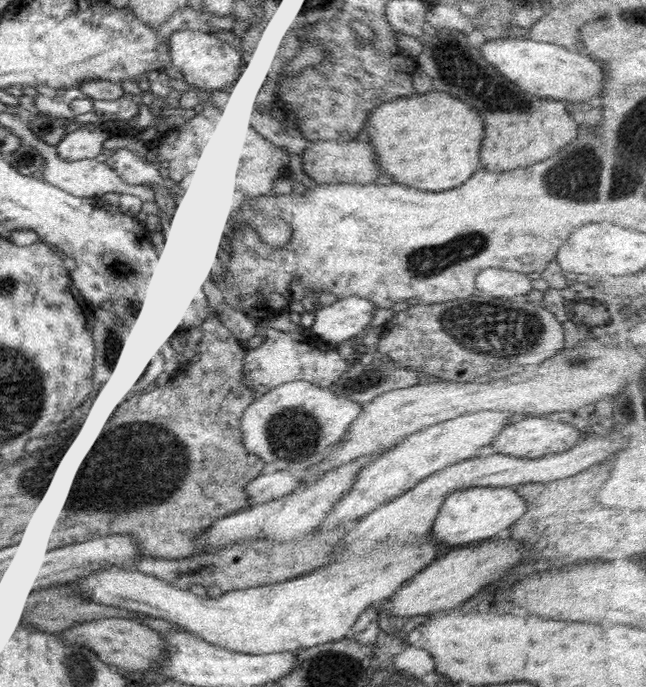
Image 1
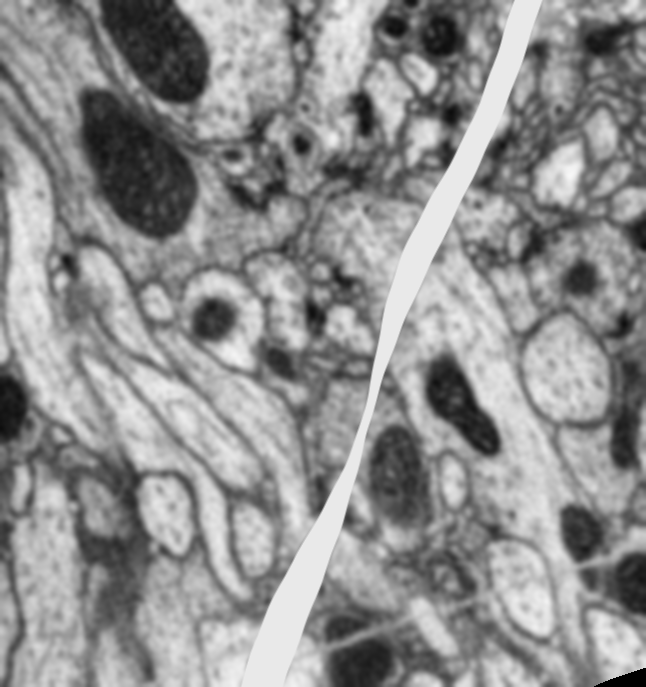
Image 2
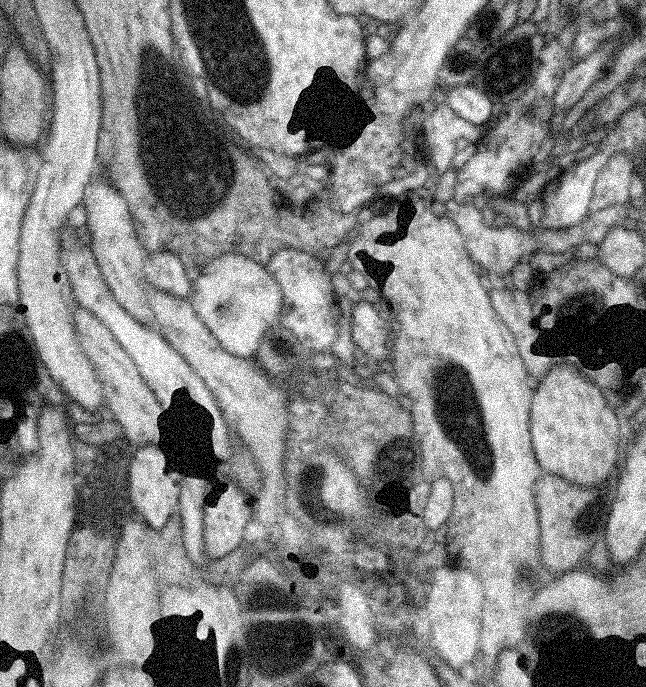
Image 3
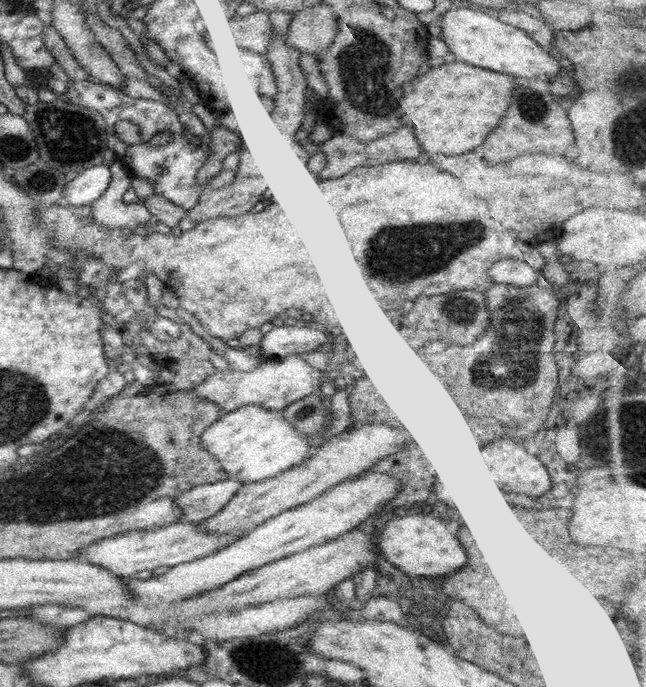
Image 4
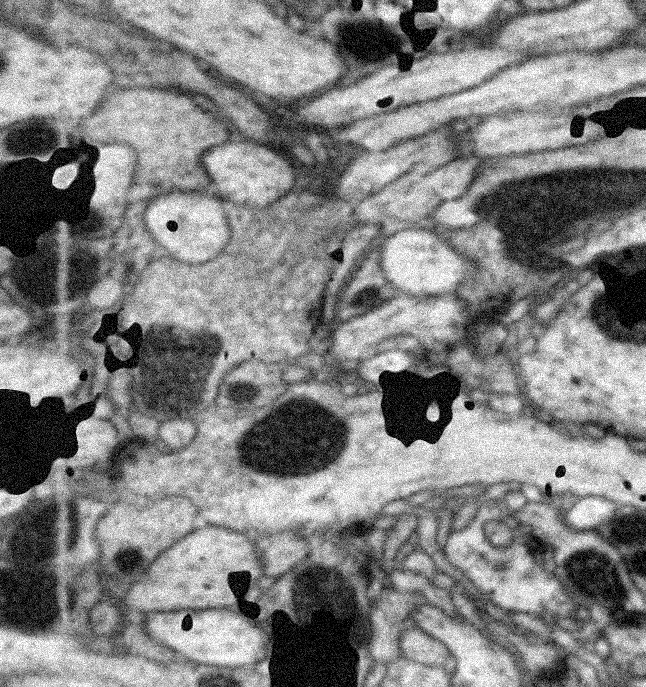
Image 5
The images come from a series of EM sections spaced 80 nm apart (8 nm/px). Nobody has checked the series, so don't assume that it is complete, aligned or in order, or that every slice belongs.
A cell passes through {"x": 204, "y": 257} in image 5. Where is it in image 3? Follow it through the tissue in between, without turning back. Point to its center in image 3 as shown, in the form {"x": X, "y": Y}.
{"x": 225, "y": 510}

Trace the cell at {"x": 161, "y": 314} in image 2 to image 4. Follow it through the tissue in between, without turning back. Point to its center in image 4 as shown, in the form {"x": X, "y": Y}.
{"x": 198, "y": 503}

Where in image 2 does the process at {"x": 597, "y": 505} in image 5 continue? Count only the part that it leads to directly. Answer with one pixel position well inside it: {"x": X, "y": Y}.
{"x": 426, "y": 74}

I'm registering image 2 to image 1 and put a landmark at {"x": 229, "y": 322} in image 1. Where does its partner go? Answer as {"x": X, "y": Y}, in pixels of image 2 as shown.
{"x": 306, "y": 227}

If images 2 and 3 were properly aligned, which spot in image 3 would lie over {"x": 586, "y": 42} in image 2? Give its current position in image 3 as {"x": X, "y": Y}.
{"x": 629, "y": 73}

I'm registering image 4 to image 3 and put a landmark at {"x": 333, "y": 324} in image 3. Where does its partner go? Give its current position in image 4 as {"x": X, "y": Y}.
{"x": 294, "y": 364}

